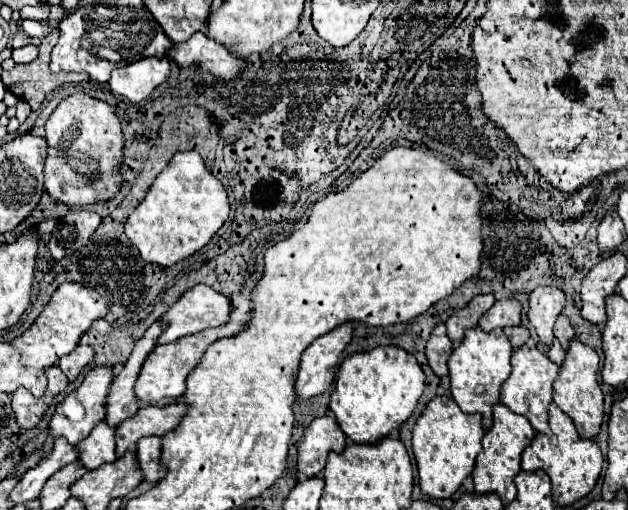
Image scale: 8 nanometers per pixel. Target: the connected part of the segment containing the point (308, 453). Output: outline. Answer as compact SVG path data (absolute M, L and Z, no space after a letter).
M325 414L315 418L305 428L299 444L299 458L297 458L299 472L303 472L309 478L319 476L325 468L327 452L331 450L341 452L345 444L347 444L347 436L343 434L343 430L339 430L335 416Z

